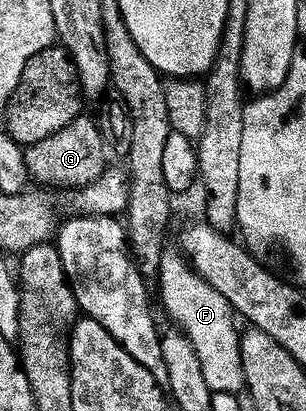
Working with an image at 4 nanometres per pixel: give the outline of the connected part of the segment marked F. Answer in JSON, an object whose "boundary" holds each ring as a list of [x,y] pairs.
{"boundary":[[[163,253],[162,266],[159,268],[156,281],[162,285],[162,302],[170,313],[171,323],[186,335],[186,339],[196,348],[200,356],[200,368],[208,388],[214,394],[230,393],[241,395],[246,390],[246,377],[242,367],[242,347],[240,330],[234,327],[236,315],[234,309],[212,286],[194,271],[193,266],[181,253]]]}

